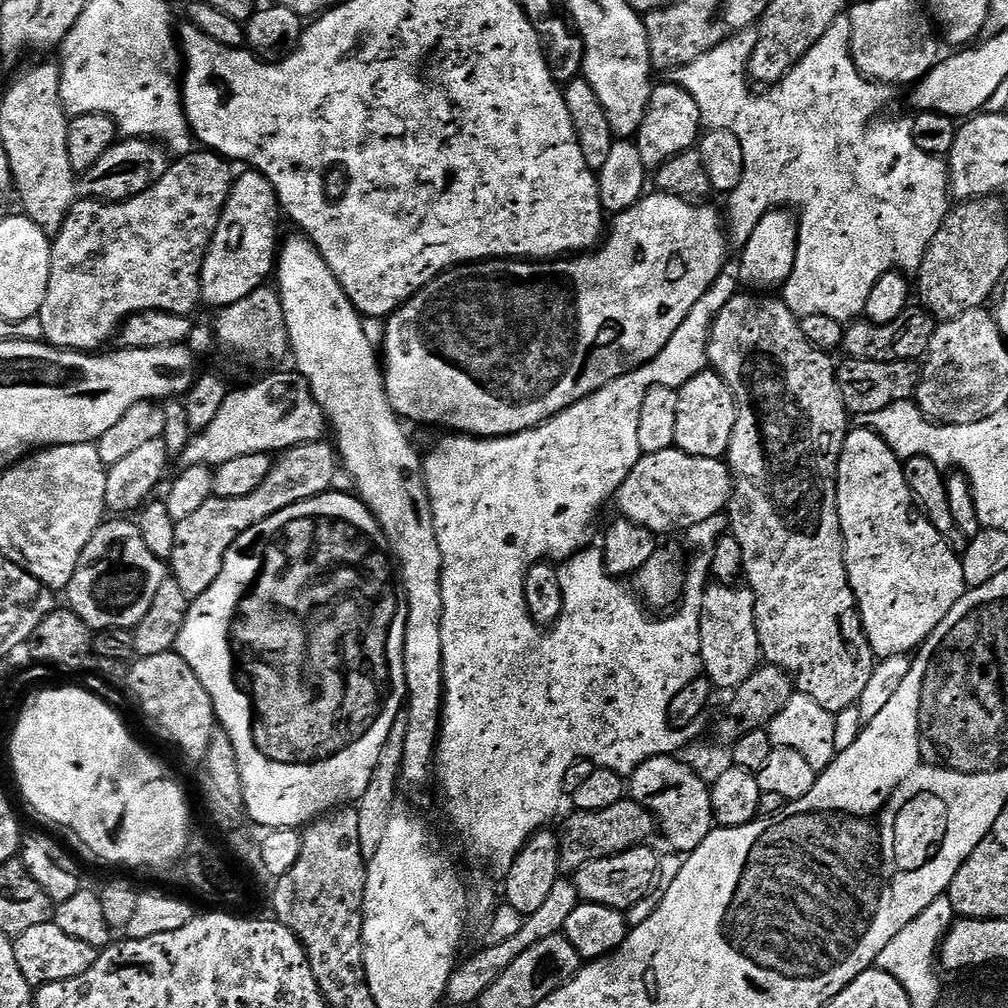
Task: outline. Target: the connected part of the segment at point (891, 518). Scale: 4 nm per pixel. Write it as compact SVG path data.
M861 426L861 428L853 427L842 446L842 454L840 455L838 470L836 471L836 501L838 502L840 529L844 535L844 561L848 567L848 581L856 595L856 602L860 610L860 620L864 624L864 633L868 635L868 645L872 648L873 657L907 656L915 653L920 645L930 638L930 634L934 634L934 630L938 630L938 622L942 622L942 618L946 618L946 614L950 614L950 610L954 610L956 603L964 597L966 583L963 578L961 557L952 549L952 545L946 543L942 538L942 534L938 534L938 530L934 530L932 523L920 511L910 486L904 477L902 461L894 454L894 450L890 450L890 446L886 446L883 438L867 426Z

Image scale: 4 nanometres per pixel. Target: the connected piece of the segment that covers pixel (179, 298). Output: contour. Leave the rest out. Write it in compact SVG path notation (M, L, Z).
M193 150L186 156L179 157L175 162L169 163L166 174L150 190L138 194L129 200L123 200L117 204L106 204L103 200L77 199L76 204L70 210L66 222L55 233L52 243L52 261L50 262L49 286L46 289L46 300L42 303L39 313L42 322L42 334L44 340L53 348L62 348L70 352L87 352L96 354L108 339L119 333L123 323L128 317L139 312L169 312L179 316L188 316L196 307L201 307L200 299L200 271L204 265L204 256L208 252L210 242L216 233L216 227L220 221L222 210L226 206L226 198L232 189L234 179L233 165L225 157L211 150Z

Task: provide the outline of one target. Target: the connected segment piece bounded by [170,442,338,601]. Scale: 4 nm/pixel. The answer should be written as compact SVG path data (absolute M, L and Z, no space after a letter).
M331 443L303 444L288 449L273 463L266 482L262 482L254 494L246 494L246 498L213 498L198 506L190 518L176 525L174 554L170 561L171 579L182 586L182 594L186 594L189 601L197 600L206 594L206 590L210 590L210 586L214 586L214 578L222 574L222 562L230 546L234 546L243 532L286 510L286 506L294 506L329 491L336 471L338 452Z

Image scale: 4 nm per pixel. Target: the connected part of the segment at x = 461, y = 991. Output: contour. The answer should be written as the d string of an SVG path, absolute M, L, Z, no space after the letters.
M561 878L554 882L553 888L550 889L550 894L539 910L534 910L534 914L525 916L522 930L518 930L518 934L514 934L507 942L498 942L498 946L481 947L481 952L470 957L465 964L464 961L457 963L456 968L452 972L452 977L448 980L447 1003L475 1005L479 1001L480 996L486 994L486 990L490 990L490 986L494 986L494 982L498 982L498 978L502 978L502 973L521 954L526 954L526 950L530 950L530 946L534 946L537 942L543 942L546 938L554 938L563 933L566 926L566 918L570 918L571 912L582 903L575 883L571 879L567 879Z

